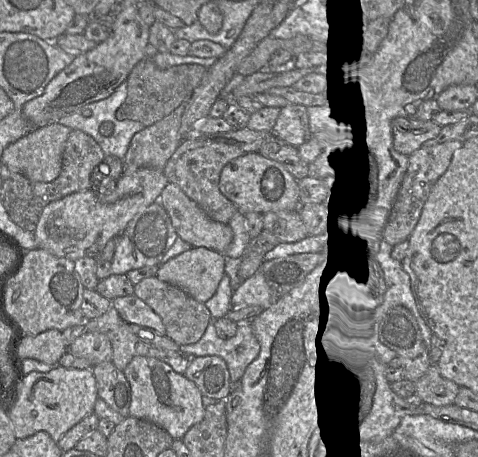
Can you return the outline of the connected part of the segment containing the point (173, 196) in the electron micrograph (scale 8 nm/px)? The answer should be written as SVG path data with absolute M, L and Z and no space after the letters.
M168 183L163 189L158 202L170 216L179 237L192 247L204 247L223 254L232 242L232 229L227 224L212 220L178 185Z

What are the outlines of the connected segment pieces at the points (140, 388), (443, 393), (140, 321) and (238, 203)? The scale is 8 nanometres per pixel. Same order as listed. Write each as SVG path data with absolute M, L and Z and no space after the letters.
M136 356L123 372L131 389L129 416L159 426L174 440L182 439L193 425L203 420L205 405L199 388L167 363L152 357Z
M431 363L427 372L415 382L415 391L422 402L435 406L454 403L459 386L444 378L435 363Z
M137 296L117 297L112 300L112 306L127 323L148 327L162 336L166 335L166 327L161 317Z
M258 152L245 153L227 163L220 174L219 189L243 215L249 212L296 211L298 208L298 181L281 163L265 158Z

